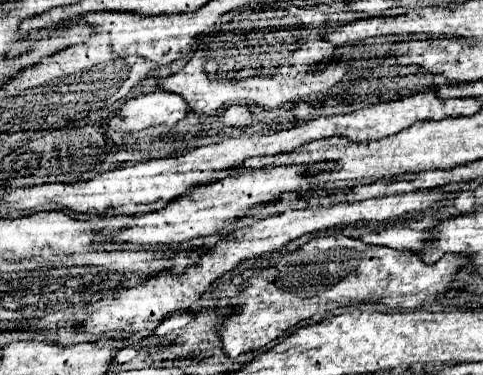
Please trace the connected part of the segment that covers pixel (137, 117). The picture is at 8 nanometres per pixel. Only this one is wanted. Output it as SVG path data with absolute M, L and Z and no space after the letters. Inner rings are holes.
M154 91L148 95L138 95L128 99L114 115L110 115L108 125L116 131L140 131L152 125L174 127L188 113L188 105L180 95Z

